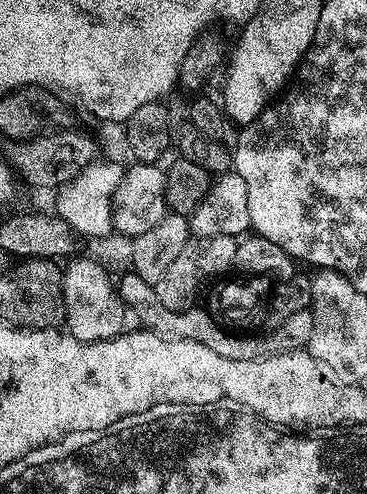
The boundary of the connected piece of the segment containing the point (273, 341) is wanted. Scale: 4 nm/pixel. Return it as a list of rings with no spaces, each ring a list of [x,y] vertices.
[[[127,272],[123,280],[117,284],[119,294],[123,298],[123,304],[132,315],[135,314],[144,322],[146,329],[160,340],[168,342],[196,342],[205,344],[209,352],[213,352],[216,358],[225,360],[249,360],[256,356],[291,356],[296,352],[303,352],[310,347],[311,337],[315,328],[315,311],[308,308],[301,312],[293,312],[289,320],[285,320],[280,326],[270,331],[268,338],[255,338],[259,336],[240,336],[235,332],[221,329],[209,316],[205,308],[192,308],[189,310],[170,310],[157,300],[157,292],[154,286],[145,284],[141,276],[134,272]]]

